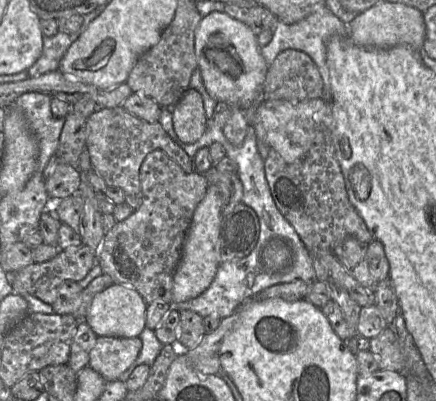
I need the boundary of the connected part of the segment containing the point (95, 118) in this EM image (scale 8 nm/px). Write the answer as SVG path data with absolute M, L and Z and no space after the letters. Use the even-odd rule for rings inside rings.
M122 106L97 109L87 119L85 150L90 155L92 167L97 170L99 175L106 182L107 186L121 188L125 193L125 203L134 211L137 210L142 204L142 191L139 173L141 165L149 153L155 150L163 151L173 161L175 161L184 172L192 173L195 171L193 158L189 157L188 154L171 139L159 122L149 123L127 112L122 108Z

